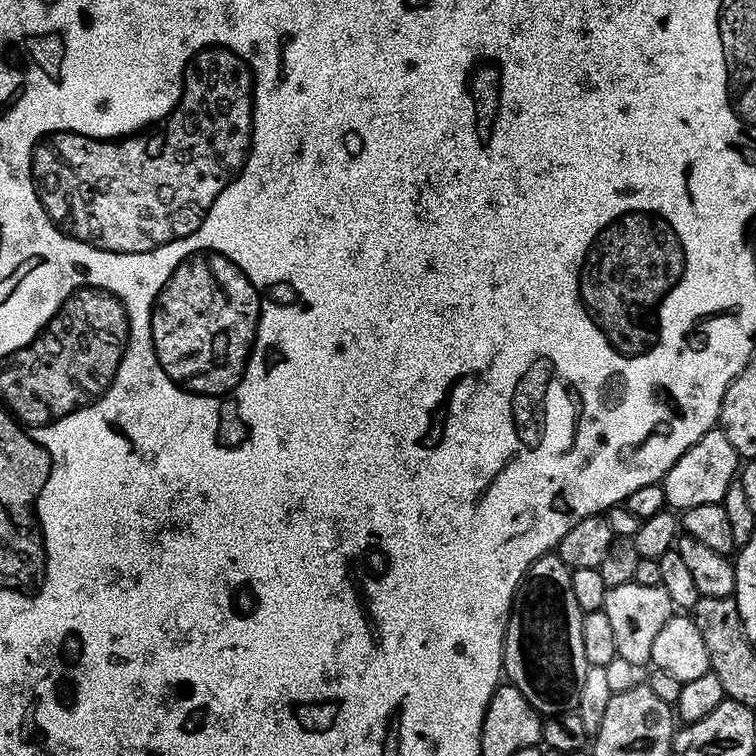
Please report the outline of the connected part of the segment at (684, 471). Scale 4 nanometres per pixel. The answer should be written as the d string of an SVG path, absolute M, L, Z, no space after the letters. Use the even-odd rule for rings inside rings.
M717 426L710 429L670 470L664 475L662 481L664 493L668 499L667 507L672 510L683 510L690 506L703 506L706 502L721 503L730 490L730 486L737 479L738 473L742 468L742 457L736 453L734 446L730 446L730 438Z

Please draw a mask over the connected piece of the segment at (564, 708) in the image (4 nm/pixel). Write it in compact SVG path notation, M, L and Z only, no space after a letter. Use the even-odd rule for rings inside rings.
M549 554L535 560L517 588L516 597L512 599L508 630L504 634L503 675L514 687L522 690L526 702L530 702L530 706L534 706L534 710L544 718L575 712L578 698L582 698L582 682L586 682L589 667L582 647L584 613L574 599L574 590L570 590L571 577L572 569L562 562L560 556Z

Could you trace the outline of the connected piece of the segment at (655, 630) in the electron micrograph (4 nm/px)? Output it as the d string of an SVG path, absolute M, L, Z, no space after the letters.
M635 582L609 588L602 610L614 633L617 657L633 666L647 665L651 661L654 641L661 633L662 626L666 626L666 622L674 615L670 594L666 594L663 586L642 586Z

